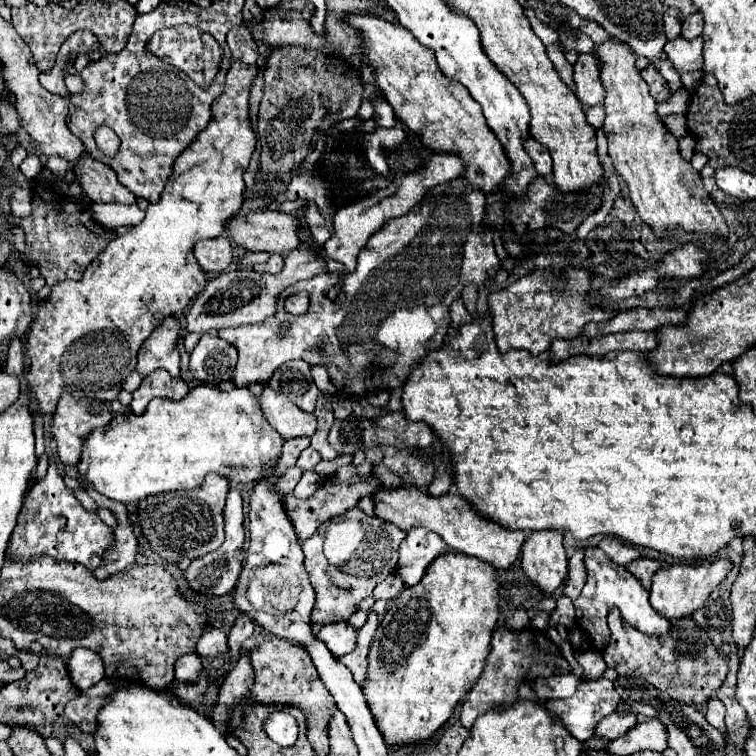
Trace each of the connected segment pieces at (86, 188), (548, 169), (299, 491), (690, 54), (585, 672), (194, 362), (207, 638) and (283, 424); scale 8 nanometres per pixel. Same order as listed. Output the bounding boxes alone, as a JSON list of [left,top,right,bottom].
[[74,157,136,203],[526,139,552,175],[294,471,322,497],[664,37,702,73],[574,651,608,681],[190,335,236,383],[196,629,226,657],[260,387,316,437]]

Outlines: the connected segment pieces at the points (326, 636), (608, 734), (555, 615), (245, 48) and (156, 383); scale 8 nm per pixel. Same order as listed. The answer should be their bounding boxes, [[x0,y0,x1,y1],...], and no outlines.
[[316,621,356,659],[592,711,636,739],[550,595,574,627],[228,25,260,63],[130,371,190,415]]

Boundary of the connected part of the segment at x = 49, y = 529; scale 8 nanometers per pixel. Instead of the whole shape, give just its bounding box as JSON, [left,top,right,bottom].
[8,463,112,569]

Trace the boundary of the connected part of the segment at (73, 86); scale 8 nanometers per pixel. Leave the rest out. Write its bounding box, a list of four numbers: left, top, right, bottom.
[64,73,84,93]

